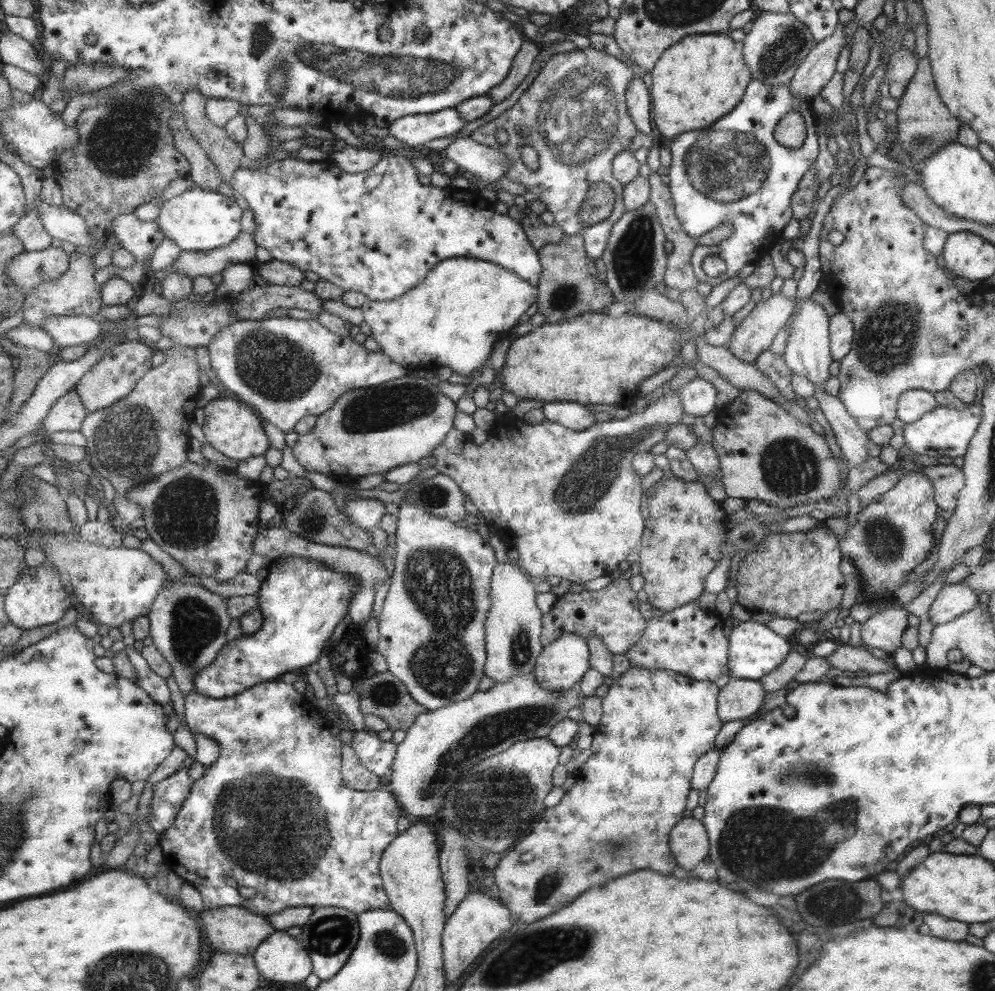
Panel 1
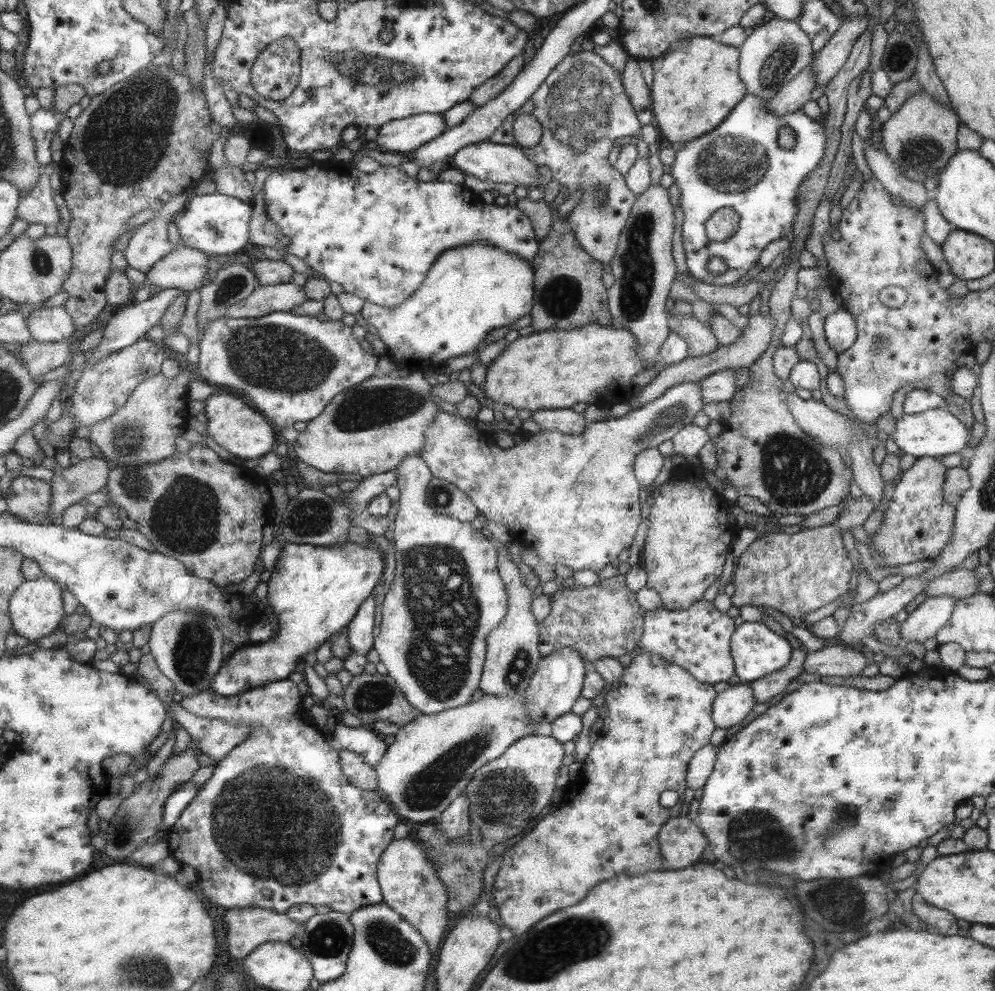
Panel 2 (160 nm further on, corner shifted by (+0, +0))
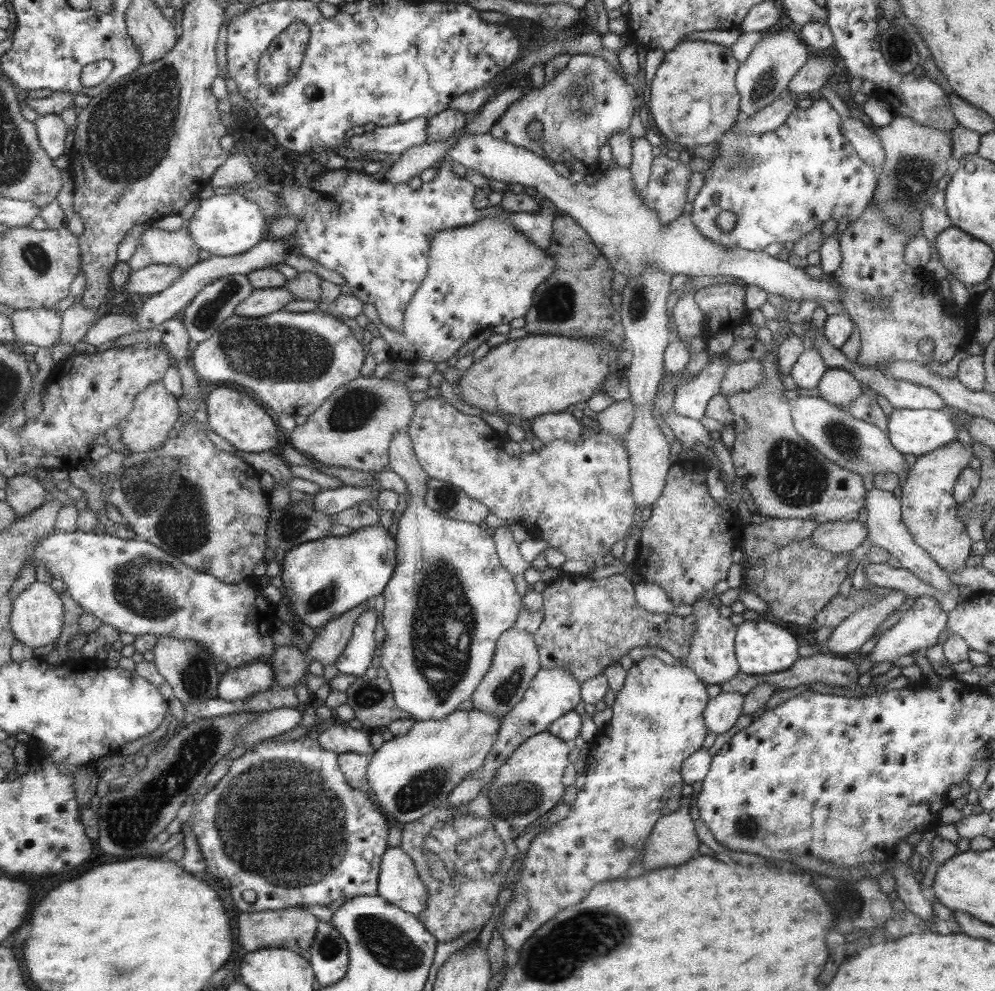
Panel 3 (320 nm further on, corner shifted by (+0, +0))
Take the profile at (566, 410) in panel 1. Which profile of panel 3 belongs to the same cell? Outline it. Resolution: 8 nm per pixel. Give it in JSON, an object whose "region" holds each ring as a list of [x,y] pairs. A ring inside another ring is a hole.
{"region":[[[547,414],[536,417],[530,422],[530,430],[544,445],[552,440],[575,440],[584,429],[577,414]]]}

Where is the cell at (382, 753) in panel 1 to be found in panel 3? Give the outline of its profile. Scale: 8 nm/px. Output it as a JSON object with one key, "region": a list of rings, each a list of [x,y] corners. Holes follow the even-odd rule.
{"region":[[[344,723],[332,725],[319,736],[319,745],[327,751],[335,753],[368,754],[374,753],[369,743],[370,731],[368,729],[354,729],[347,727]]]}

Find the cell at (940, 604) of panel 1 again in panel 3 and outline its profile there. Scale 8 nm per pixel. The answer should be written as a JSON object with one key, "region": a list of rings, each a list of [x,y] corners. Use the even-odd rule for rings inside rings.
{"region":[[[930,596],[916,597],[913,604],[903,613],[895,625],[878,636],[874,647],[865,655],[872,664],[879,662],[893,663],[899,656],[911,655],[915,651],[931,648],[937,642],[937,636],[946,626],[946,612],[943,612],[935,598]]]}

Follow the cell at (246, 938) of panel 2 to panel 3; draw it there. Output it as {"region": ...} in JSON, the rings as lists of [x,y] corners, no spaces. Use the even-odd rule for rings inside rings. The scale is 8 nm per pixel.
{"region":[[[291,907],[282,911],[241,912],[238,942],[247,952],[267,948],[287,948],[301,954],[312,949],[322,920],[305,907]]]}

